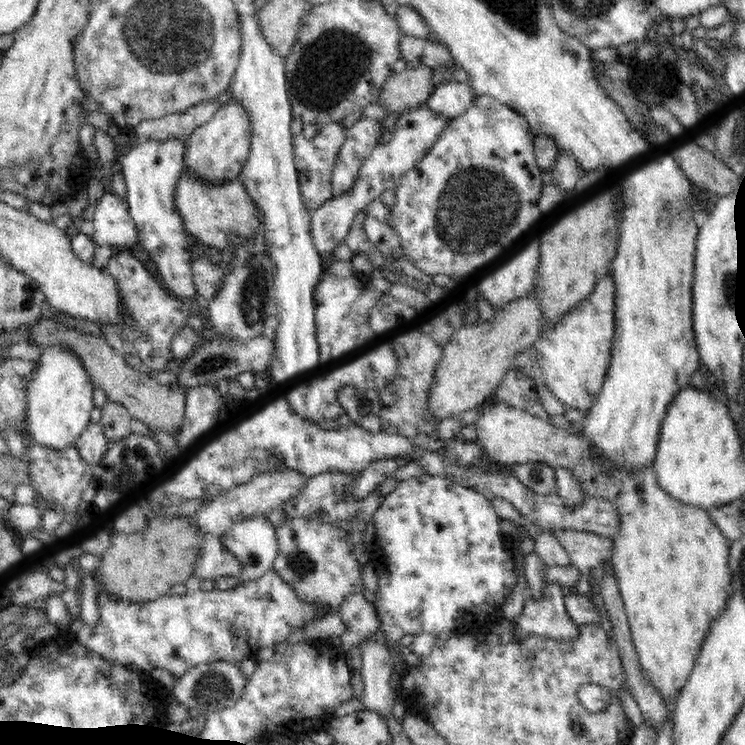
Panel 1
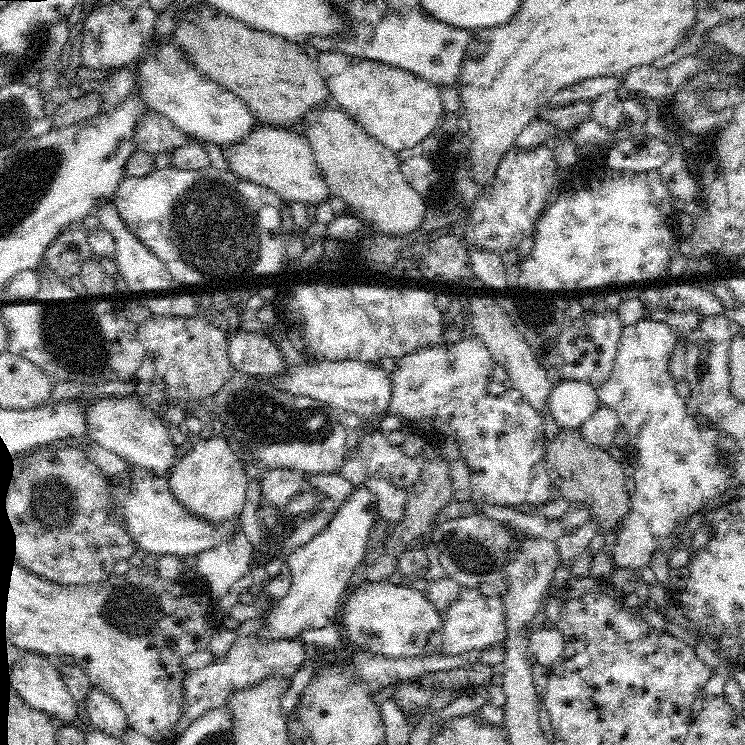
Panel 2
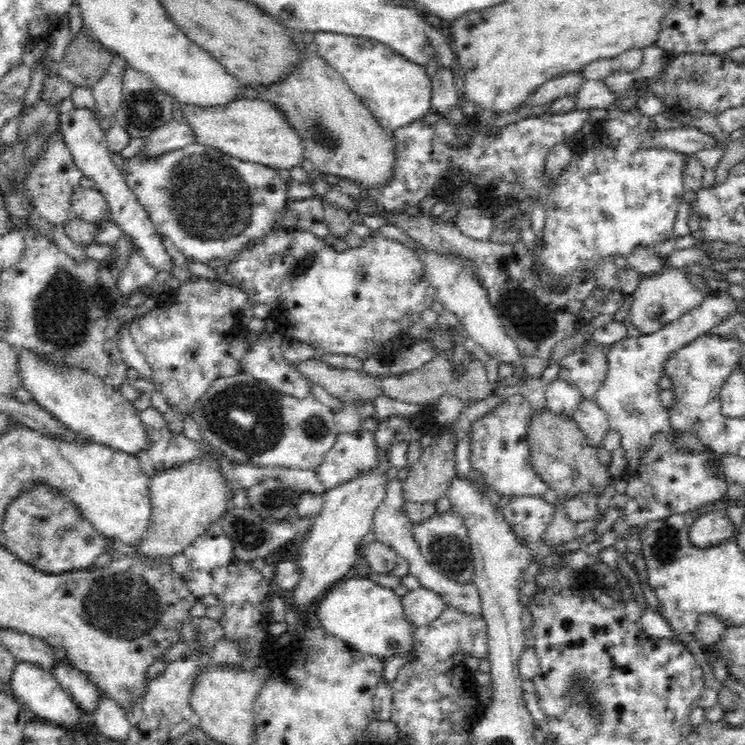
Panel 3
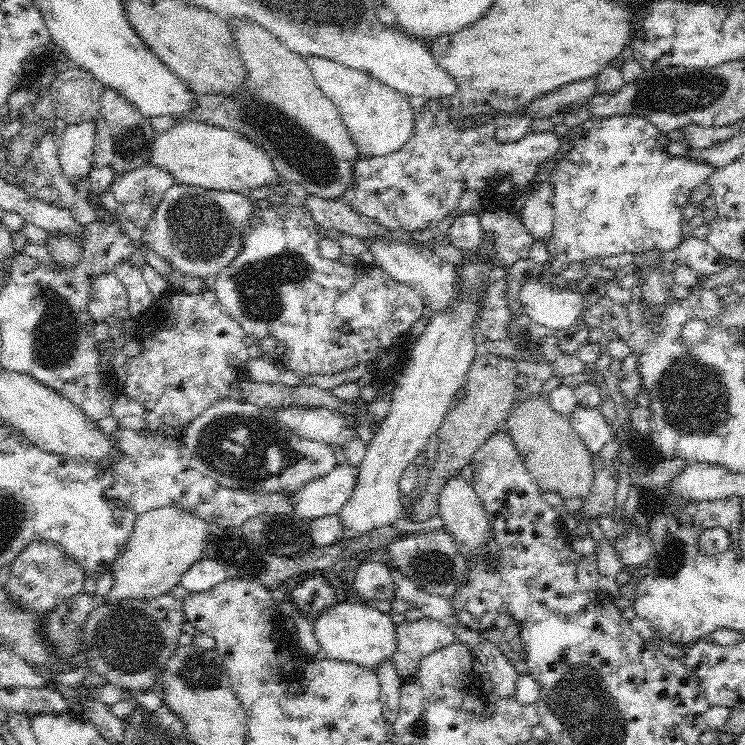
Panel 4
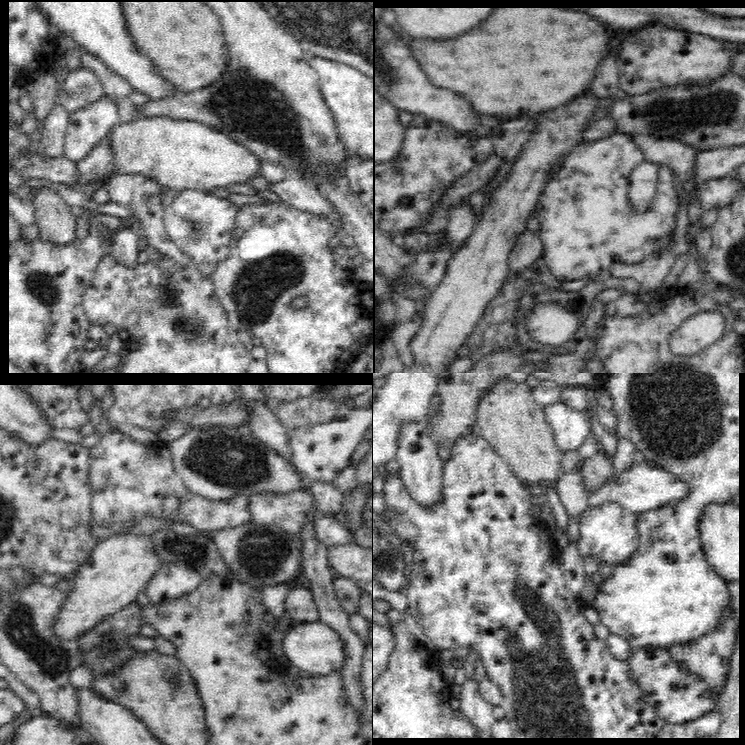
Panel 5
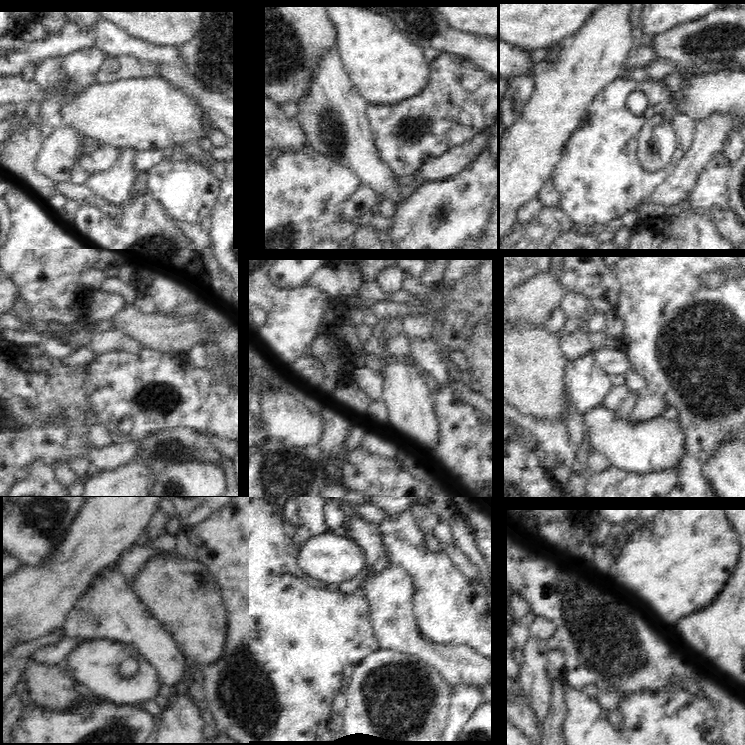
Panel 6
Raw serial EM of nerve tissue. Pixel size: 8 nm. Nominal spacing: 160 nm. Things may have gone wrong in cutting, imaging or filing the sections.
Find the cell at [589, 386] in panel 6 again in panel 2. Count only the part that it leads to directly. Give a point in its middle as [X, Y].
[600, 430]

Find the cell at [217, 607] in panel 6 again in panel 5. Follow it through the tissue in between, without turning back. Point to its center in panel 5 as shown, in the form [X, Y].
[160, 690]

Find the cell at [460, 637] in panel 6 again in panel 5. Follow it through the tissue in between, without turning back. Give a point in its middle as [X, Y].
[410, 706]

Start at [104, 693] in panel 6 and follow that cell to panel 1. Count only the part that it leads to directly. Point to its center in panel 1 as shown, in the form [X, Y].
[11, 5]

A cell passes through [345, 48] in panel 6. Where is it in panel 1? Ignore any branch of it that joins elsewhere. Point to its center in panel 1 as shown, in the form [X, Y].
[572, 361]

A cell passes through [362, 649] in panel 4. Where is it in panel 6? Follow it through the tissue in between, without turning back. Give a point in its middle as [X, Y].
[331, 558]

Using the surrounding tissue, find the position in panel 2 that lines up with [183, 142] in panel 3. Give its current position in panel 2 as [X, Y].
[181, 170]

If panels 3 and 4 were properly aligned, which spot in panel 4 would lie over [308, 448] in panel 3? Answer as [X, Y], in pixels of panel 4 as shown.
[310, 475]

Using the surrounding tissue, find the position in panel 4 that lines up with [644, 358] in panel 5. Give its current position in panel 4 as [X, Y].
[653, 335]

